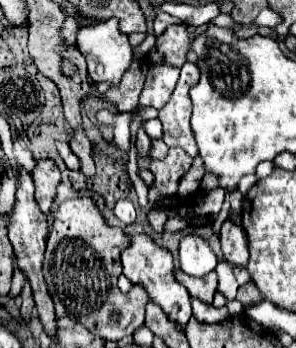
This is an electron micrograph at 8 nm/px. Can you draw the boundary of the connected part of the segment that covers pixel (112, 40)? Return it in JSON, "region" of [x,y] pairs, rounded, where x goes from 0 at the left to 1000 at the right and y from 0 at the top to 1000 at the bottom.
{"region":[[[399,57],[345,63],[345,69],[291,69],[264,92],[264,144],[284,155],[297,178],[297,213],[318,236],[372,236],[392,253],[412,230],[412,213],[439,195],[446,178],[446,138],[432,103],[399,86]]]}

